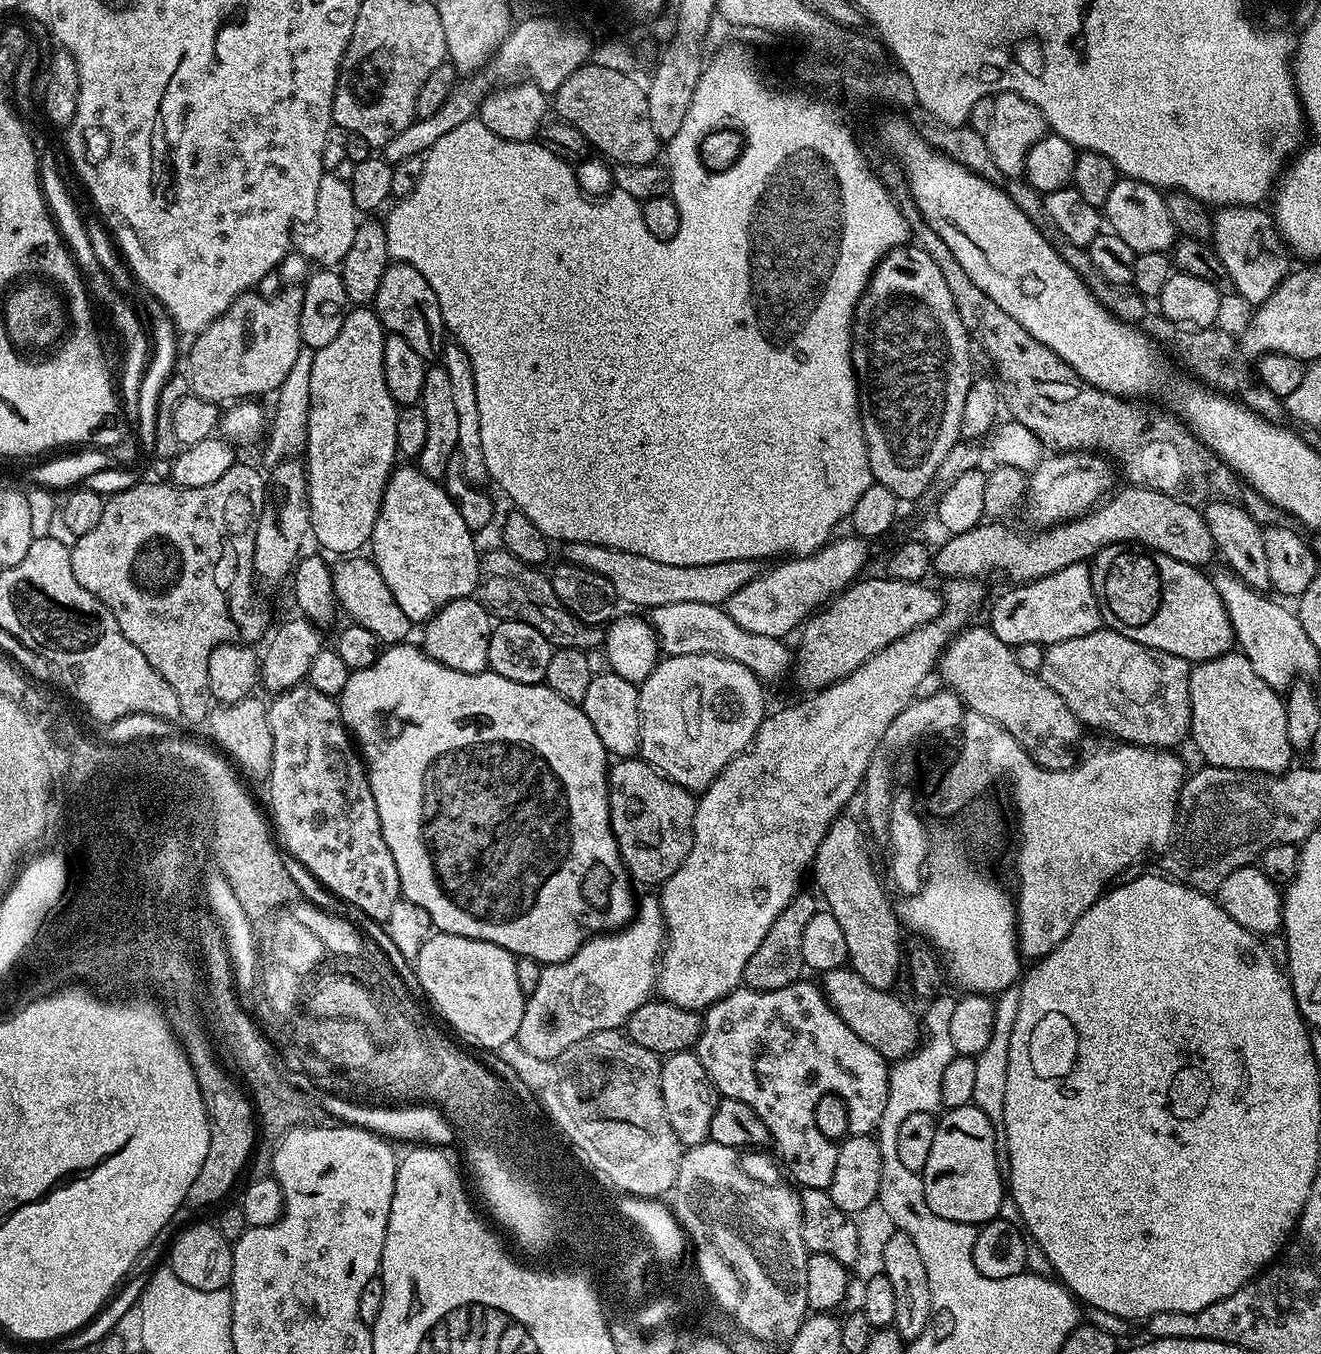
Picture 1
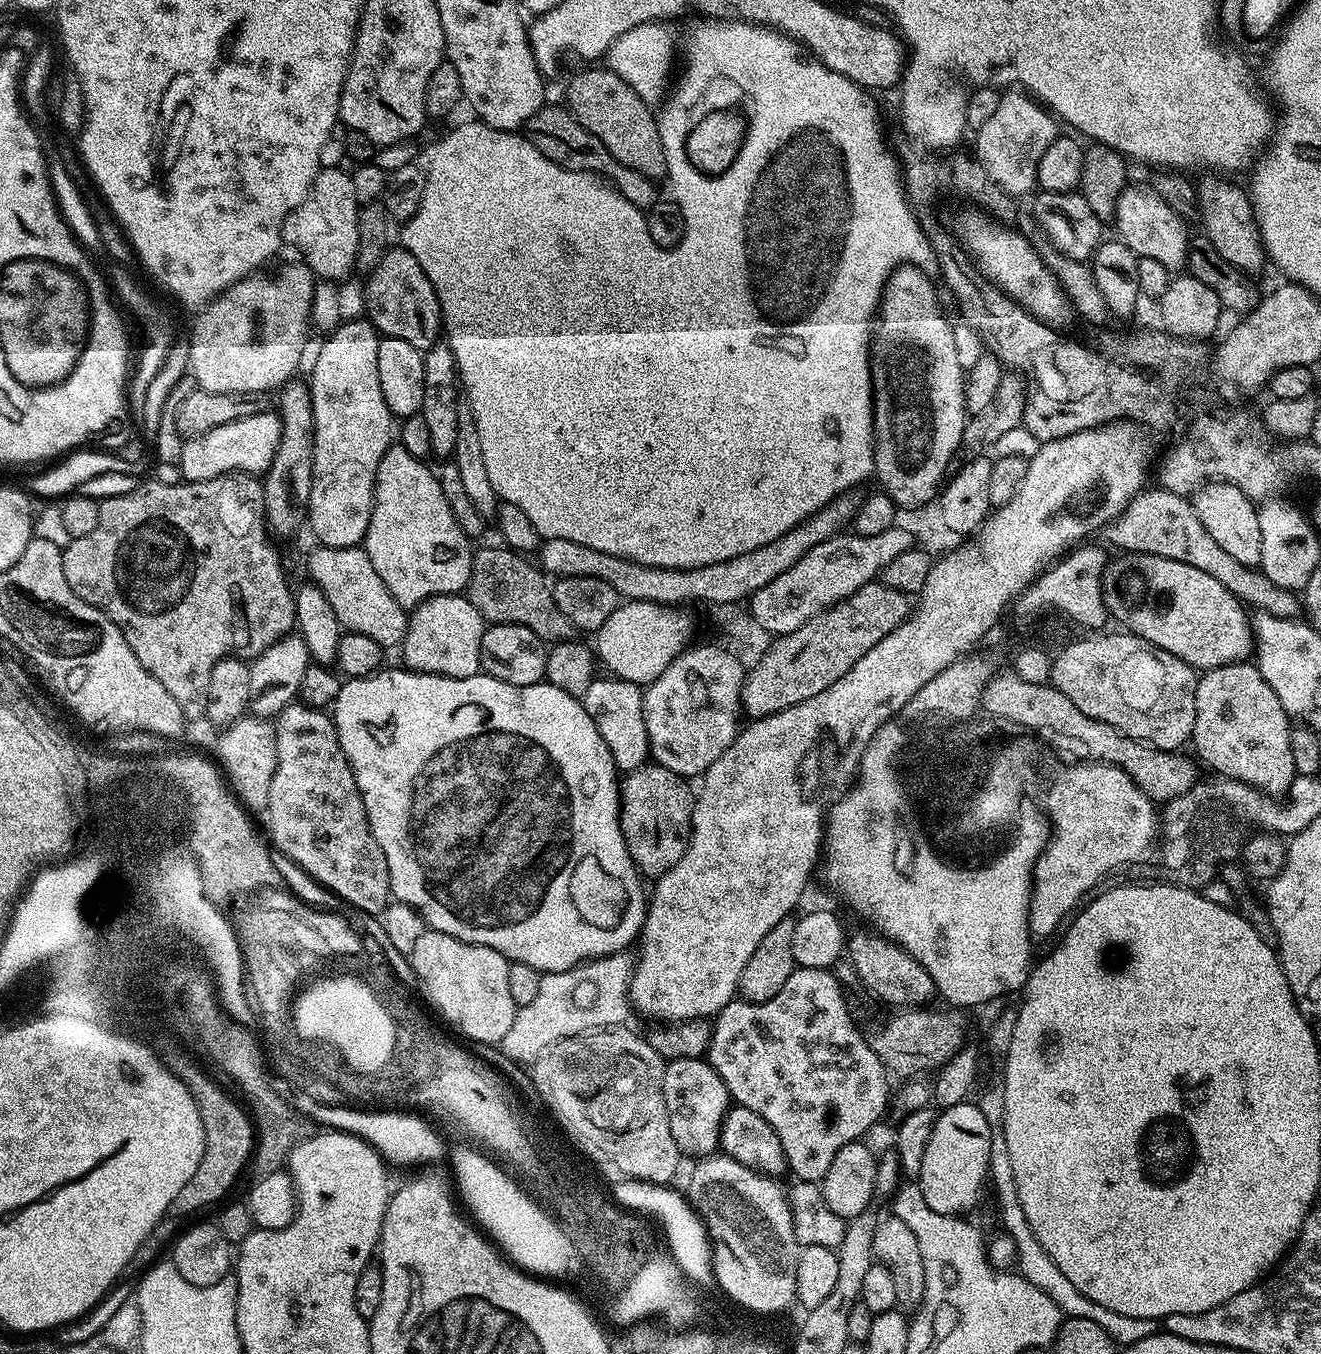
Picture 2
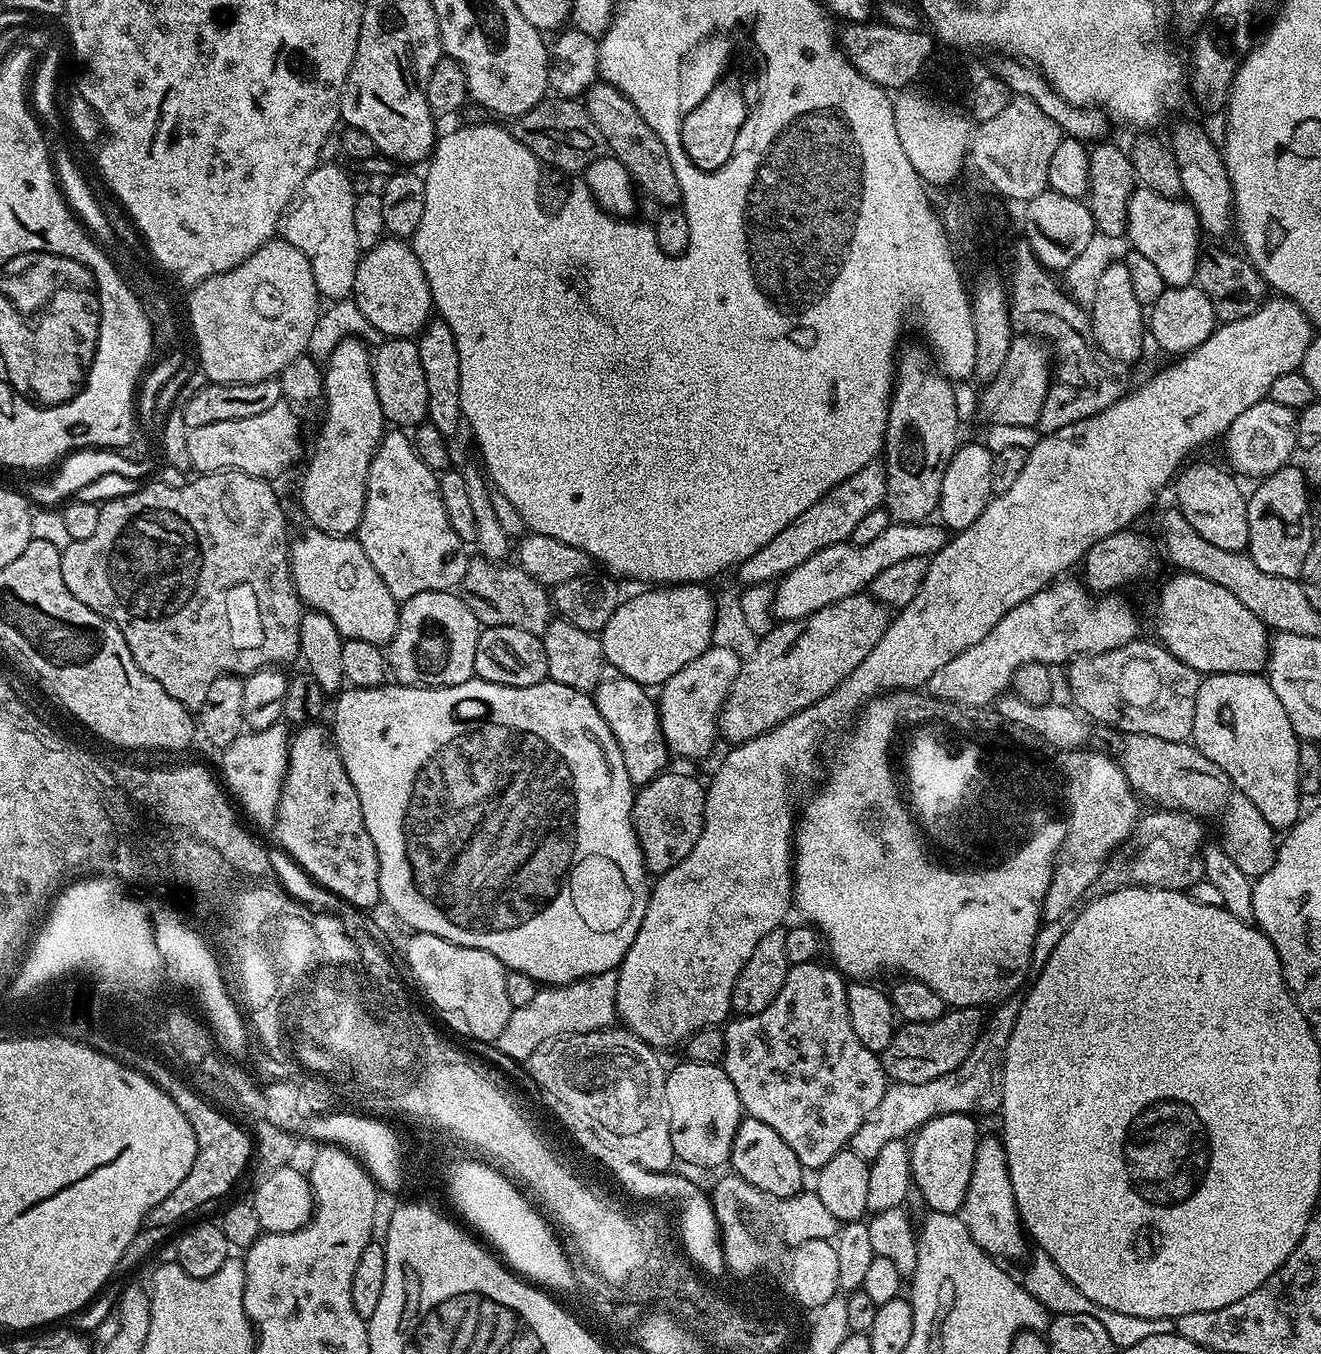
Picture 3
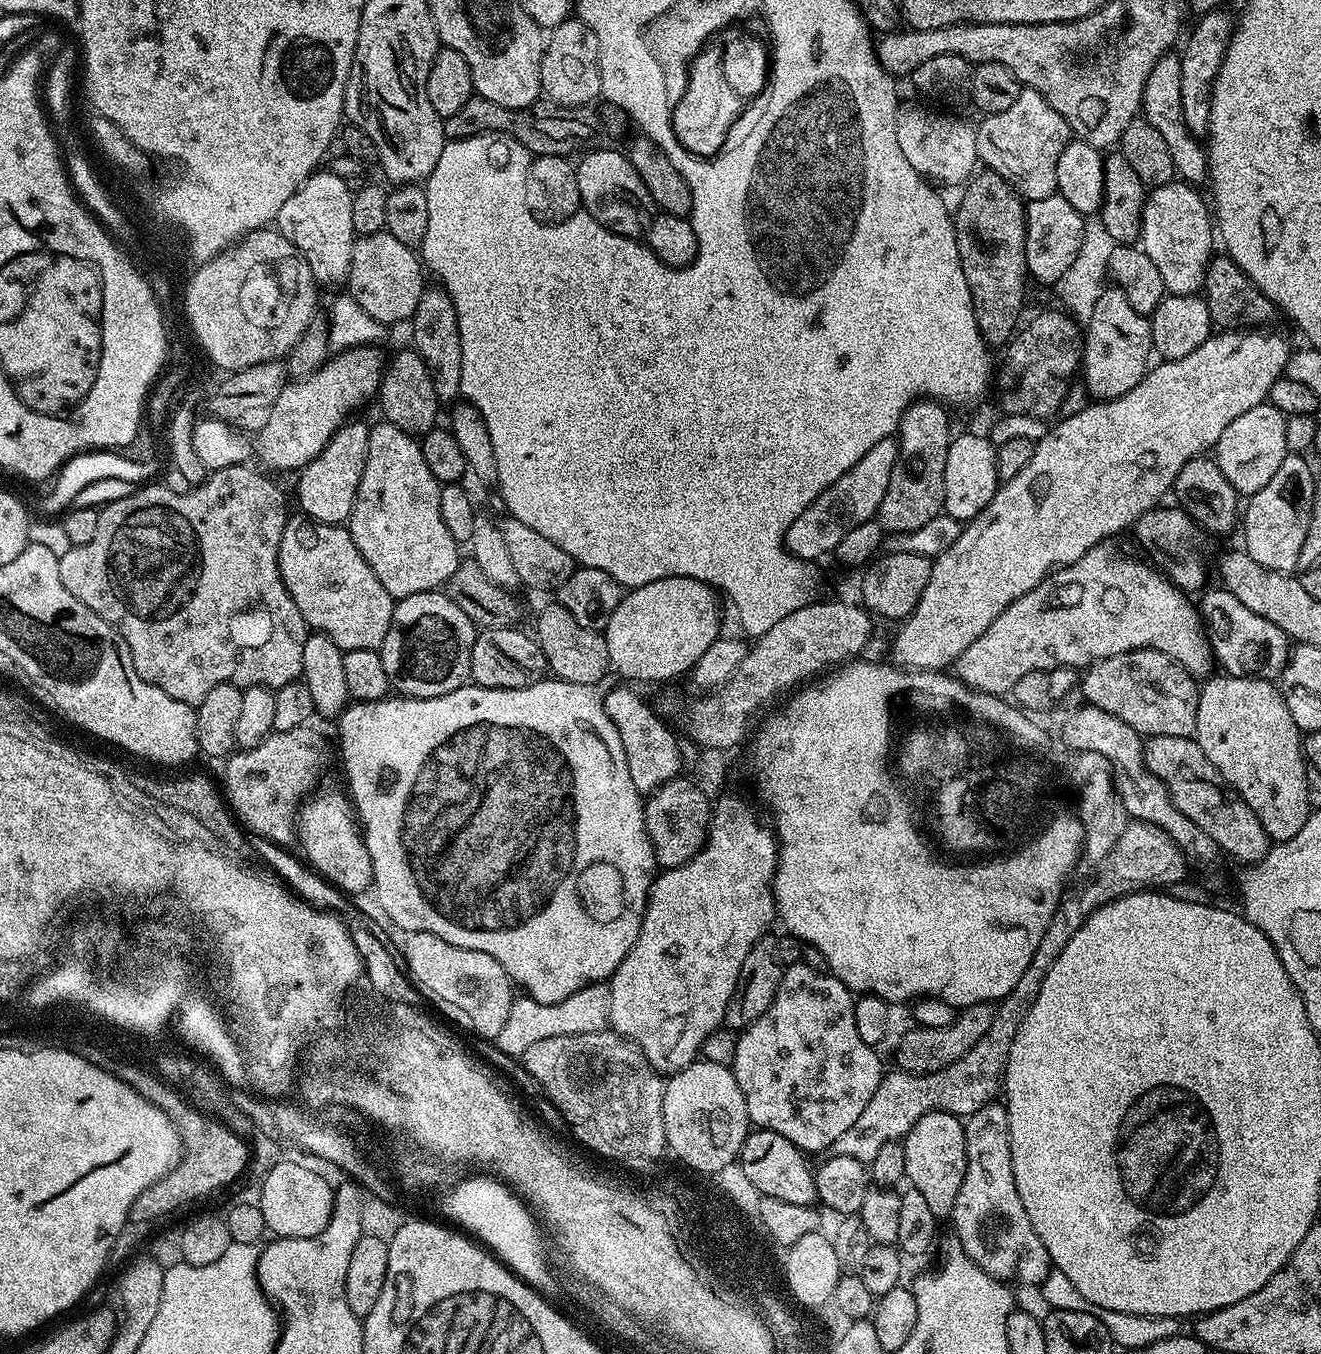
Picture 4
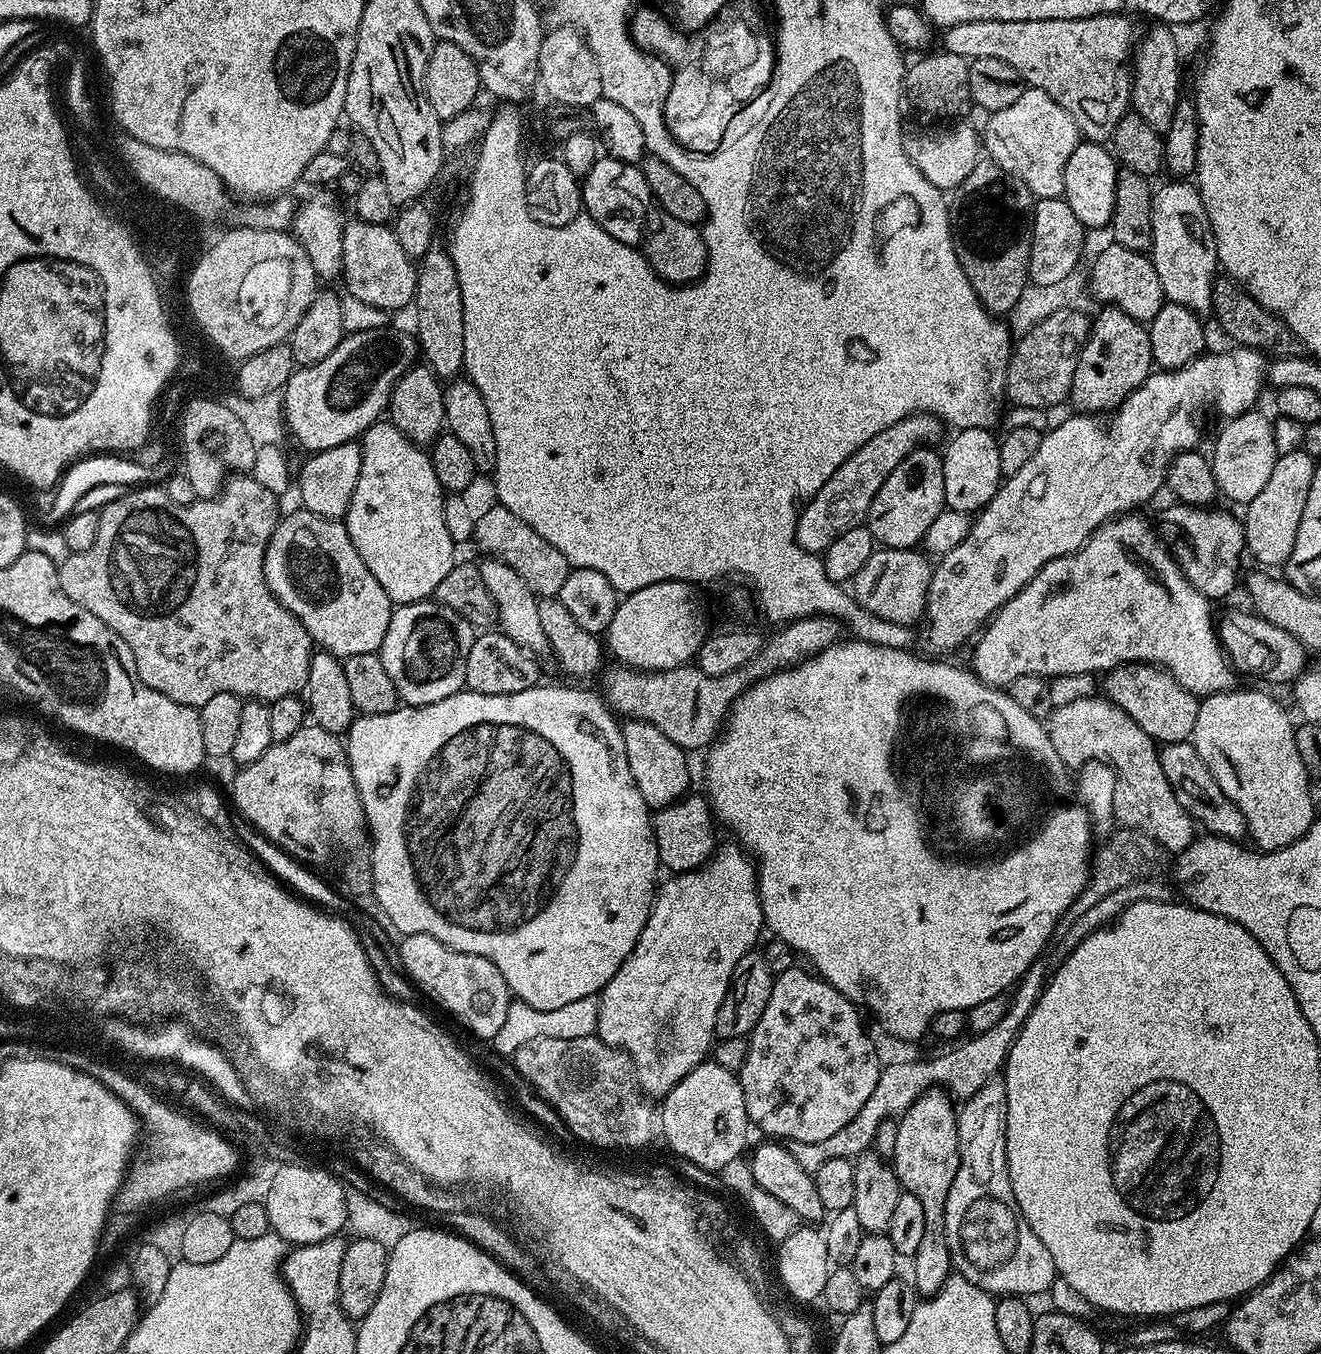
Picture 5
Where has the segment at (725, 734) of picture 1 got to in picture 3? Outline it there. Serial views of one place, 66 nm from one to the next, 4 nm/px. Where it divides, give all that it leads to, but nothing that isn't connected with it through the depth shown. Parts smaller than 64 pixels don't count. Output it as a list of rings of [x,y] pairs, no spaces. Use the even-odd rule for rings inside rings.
[[[711,646],[700,657],[678,670],[659,689],[660,729],[673,757],[700,760],[715,746],[718,741],[716,723],[720,719],[720,707],[732,690],[741,663],[740,656],[732,650]]]

